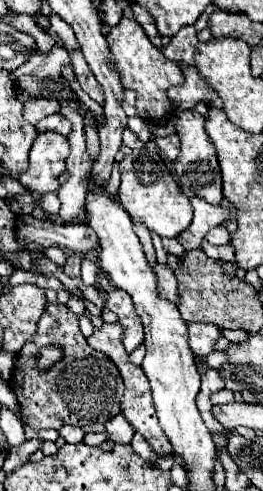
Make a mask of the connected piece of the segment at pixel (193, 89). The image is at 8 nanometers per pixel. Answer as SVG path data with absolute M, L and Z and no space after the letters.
M181 65L181 71L185 75L185 81L179 87L171 87L169 89L169 101L173 103L175 109L179 109L179 111L195 109L197 103L205 103L209 107L223 109L221 99L217 97L217 93L213 89L209 89L205 85L205 79L199 77L197 67Z

